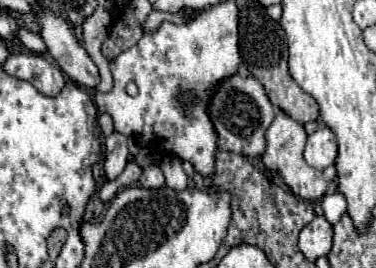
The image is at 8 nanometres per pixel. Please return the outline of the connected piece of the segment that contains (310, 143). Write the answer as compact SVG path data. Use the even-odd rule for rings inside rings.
M321 127L307 137L305 161L315 169L325 169L337 159L337 139L329 127Z

